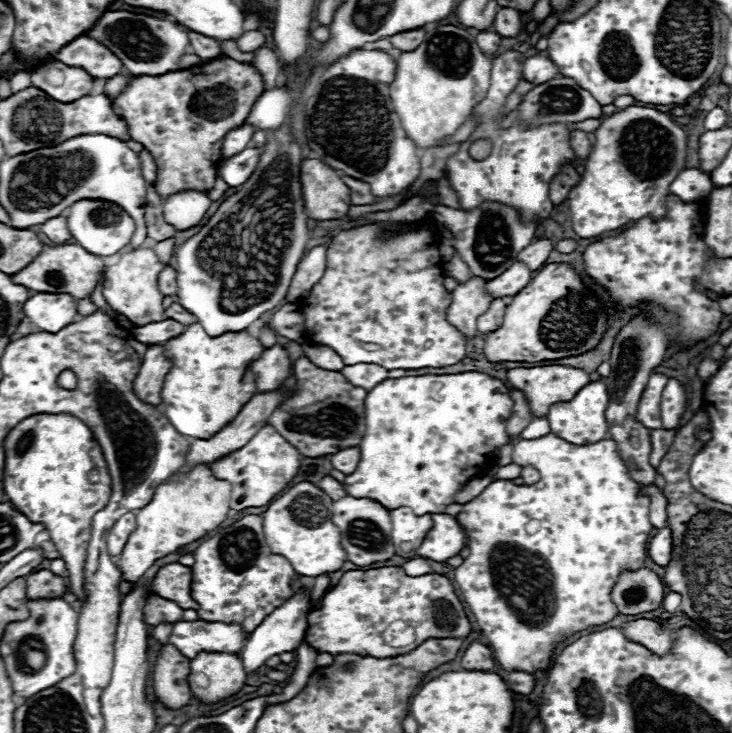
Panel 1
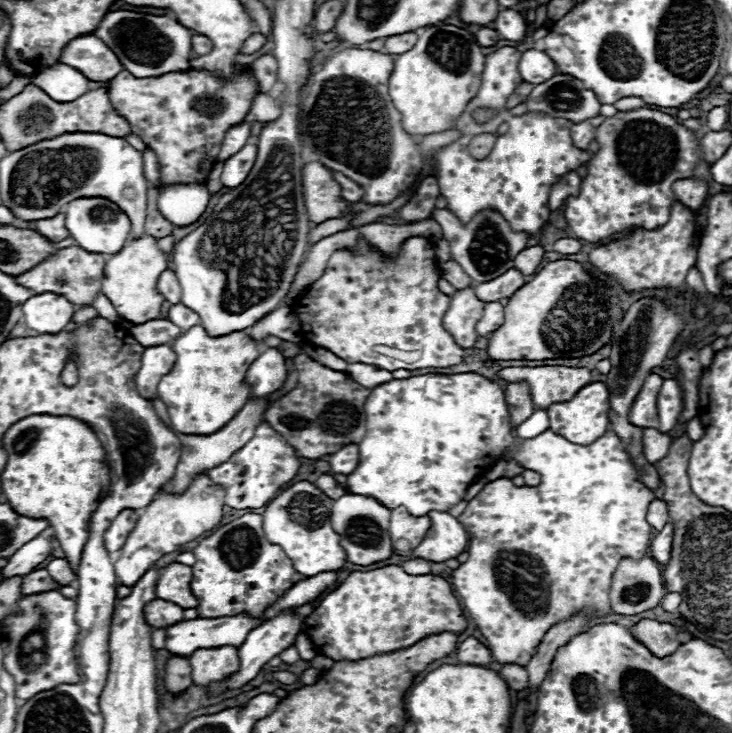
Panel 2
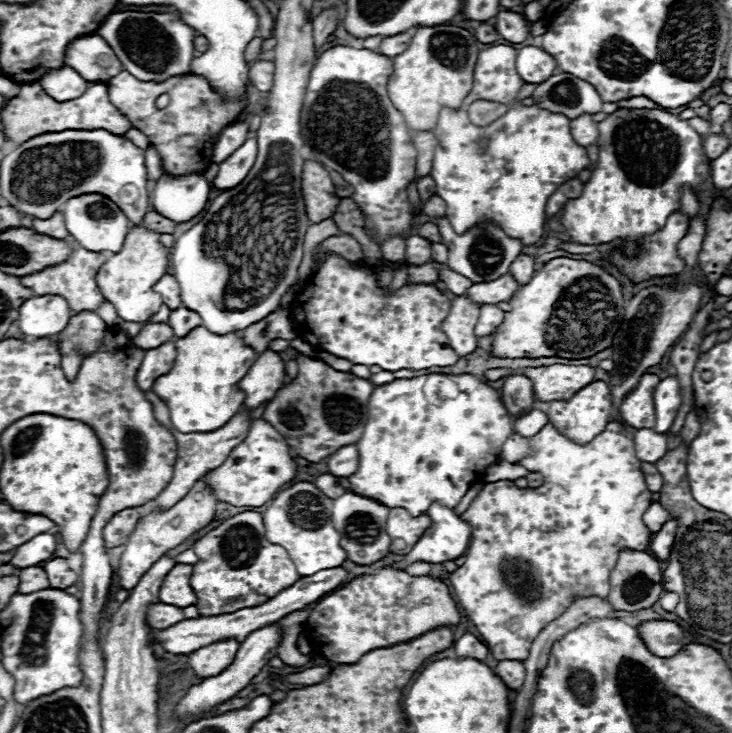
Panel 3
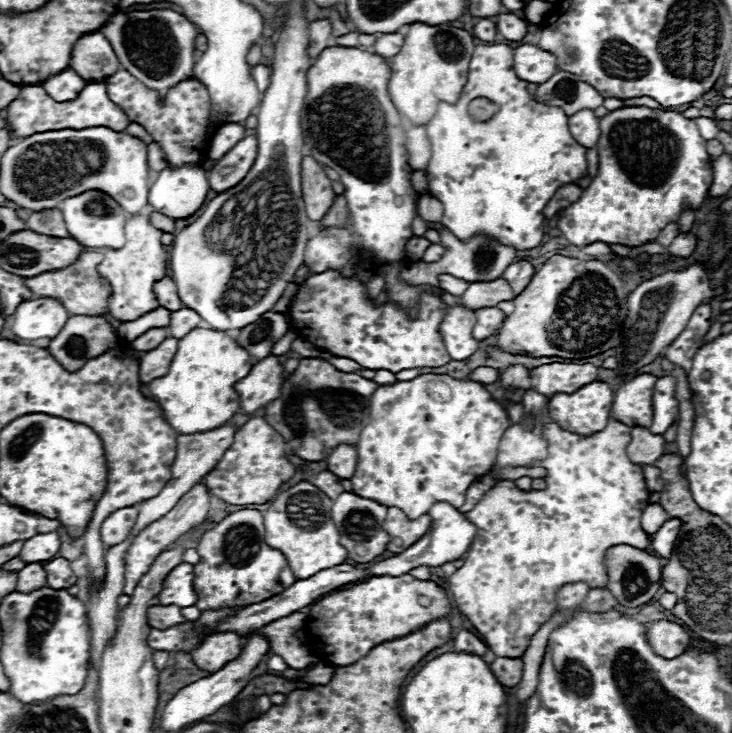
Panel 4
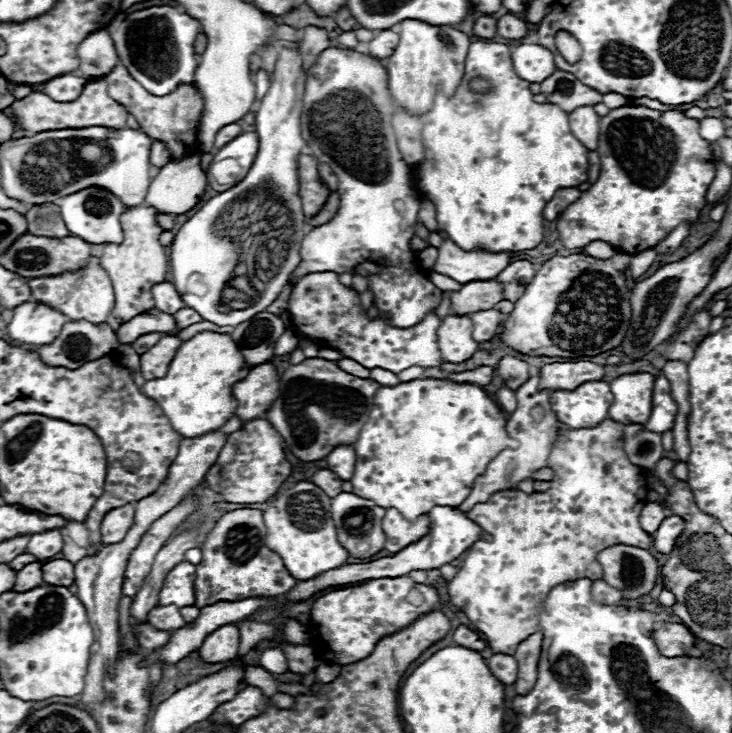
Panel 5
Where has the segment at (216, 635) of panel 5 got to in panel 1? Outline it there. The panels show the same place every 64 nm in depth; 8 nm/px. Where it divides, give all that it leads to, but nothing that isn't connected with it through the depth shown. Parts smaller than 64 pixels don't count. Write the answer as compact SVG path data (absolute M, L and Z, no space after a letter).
M200 652L190 660L190 668L192 674L200 672L208 678L206 688L192 688L192 694L208 704L238 692L246 682L242 660L232 652Z

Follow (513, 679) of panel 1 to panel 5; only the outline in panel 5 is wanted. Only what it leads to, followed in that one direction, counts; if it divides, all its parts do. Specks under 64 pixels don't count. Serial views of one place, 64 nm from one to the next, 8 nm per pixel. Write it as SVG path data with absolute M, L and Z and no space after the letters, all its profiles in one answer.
M492 654L488 658L488 668L492 670L492 674L502 684L514 684L516 682L518 664L516 664L516 658L514 656L508 656L508 654Z

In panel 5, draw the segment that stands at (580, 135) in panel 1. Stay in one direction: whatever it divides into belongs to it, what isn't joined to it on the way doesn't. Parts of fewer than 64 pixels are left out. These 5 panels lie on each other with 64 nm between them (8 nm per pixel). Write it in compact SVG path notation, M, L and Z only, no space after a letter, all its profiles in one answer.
M580 106L576 110L572 110L570 114L570 126L572 126L572 134L576 134L576 138L580 138L580 142L584 142L584 146L588 150L596 150L598 146L598 122L600 116L594 112L592 106Z

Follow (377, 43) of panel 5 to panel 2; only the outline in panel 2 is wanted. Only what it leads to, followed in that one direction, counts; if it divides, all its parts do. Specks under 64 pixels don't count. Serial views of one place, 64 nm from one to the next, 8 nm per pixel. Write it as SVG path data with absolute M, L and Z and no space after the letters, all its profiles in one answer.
M406 32L406 34L398 34L398 36L388 36L384 40L384 52L386 54L404 54L408 52L414 44L416 44L418 34L416 32Z

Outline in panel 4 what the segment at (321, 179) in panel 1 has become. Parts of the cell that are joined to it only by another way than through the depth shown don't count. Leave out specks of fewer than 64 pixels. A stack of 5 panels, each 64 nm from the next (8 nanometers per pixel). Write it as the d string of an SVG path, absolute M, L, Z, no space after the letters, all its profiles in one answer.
M312 156L302 158L302 198L310 220L320 220L334 200L330 178Z

